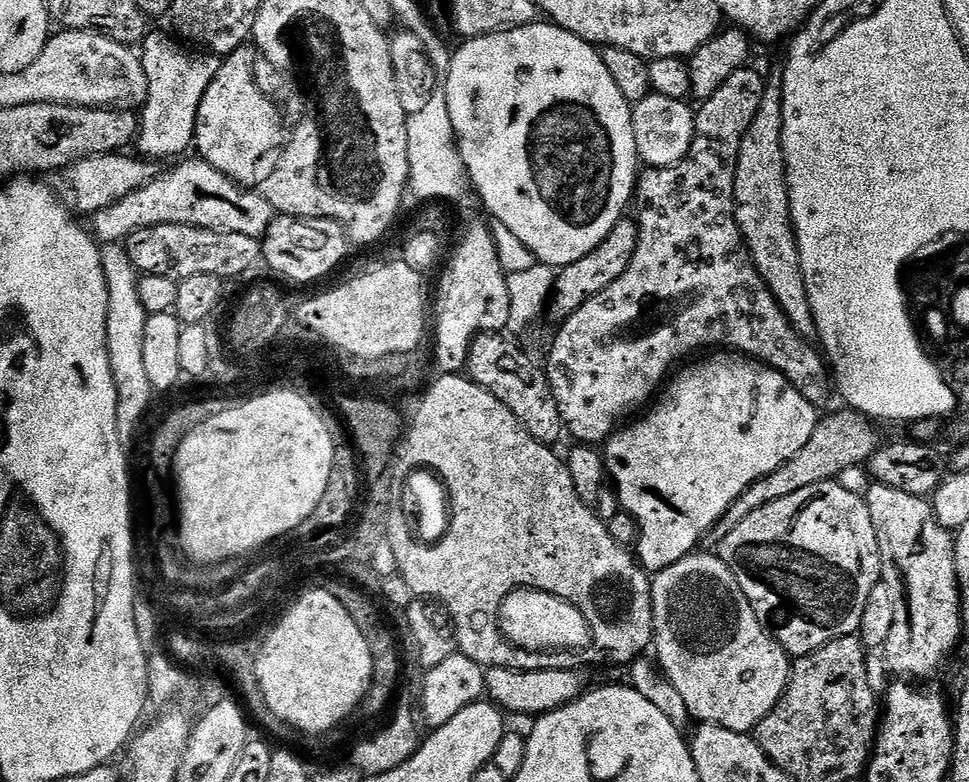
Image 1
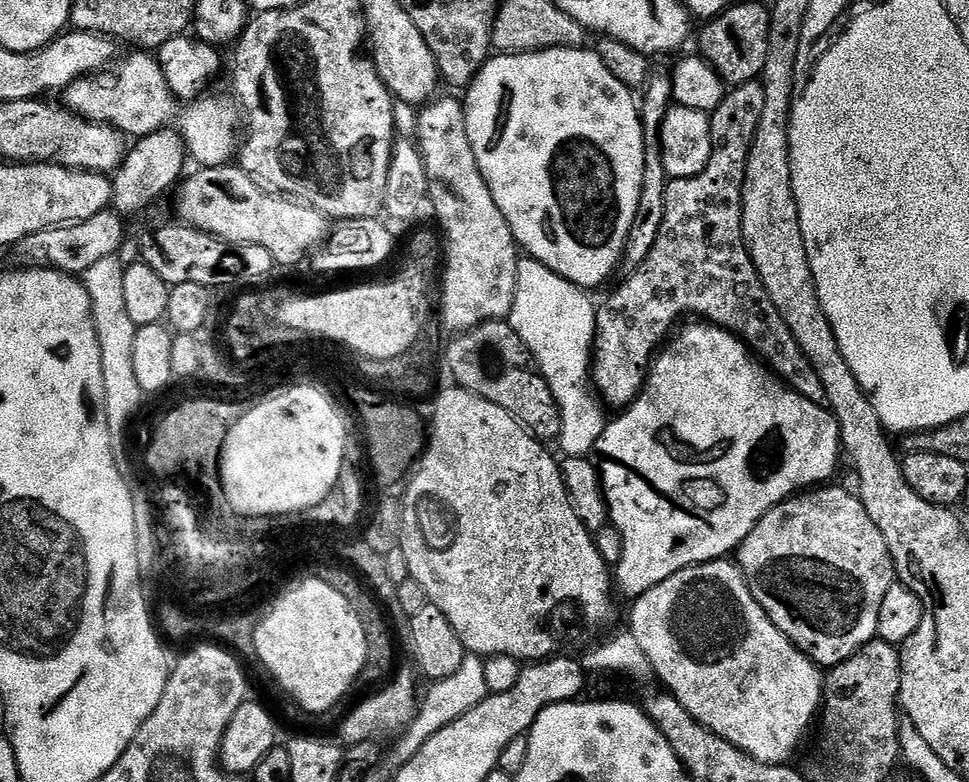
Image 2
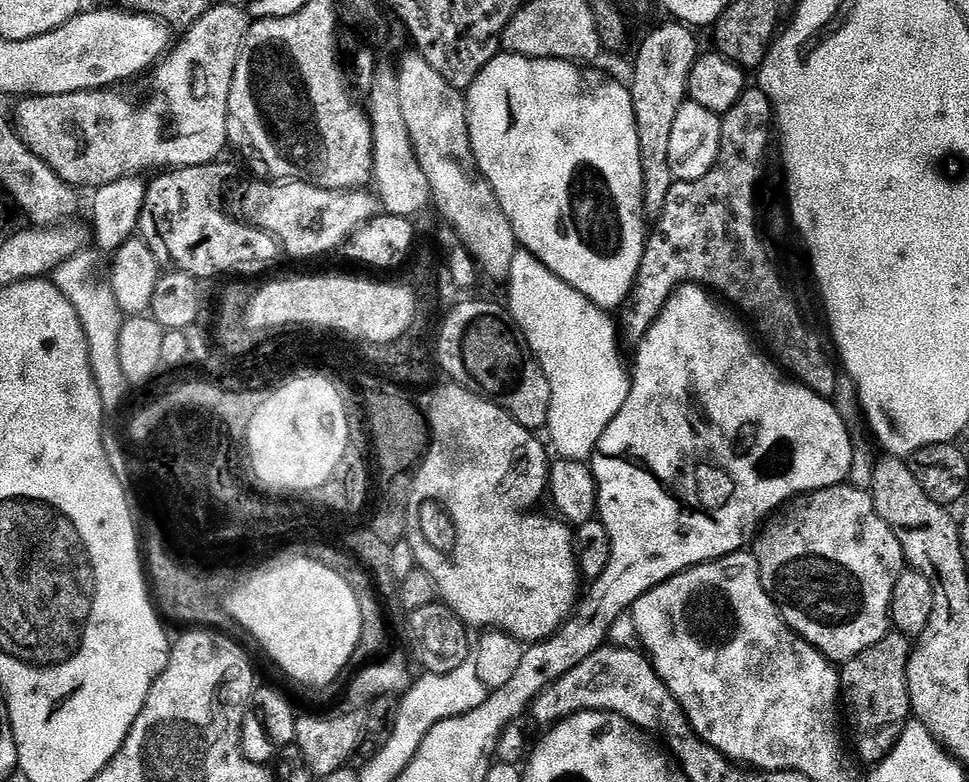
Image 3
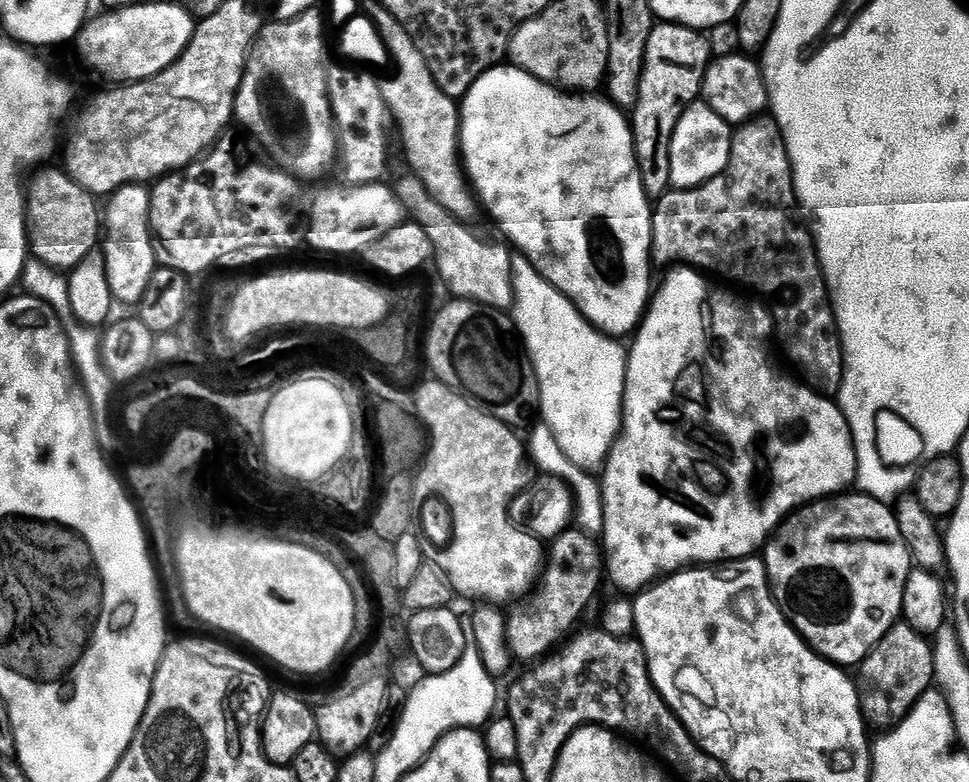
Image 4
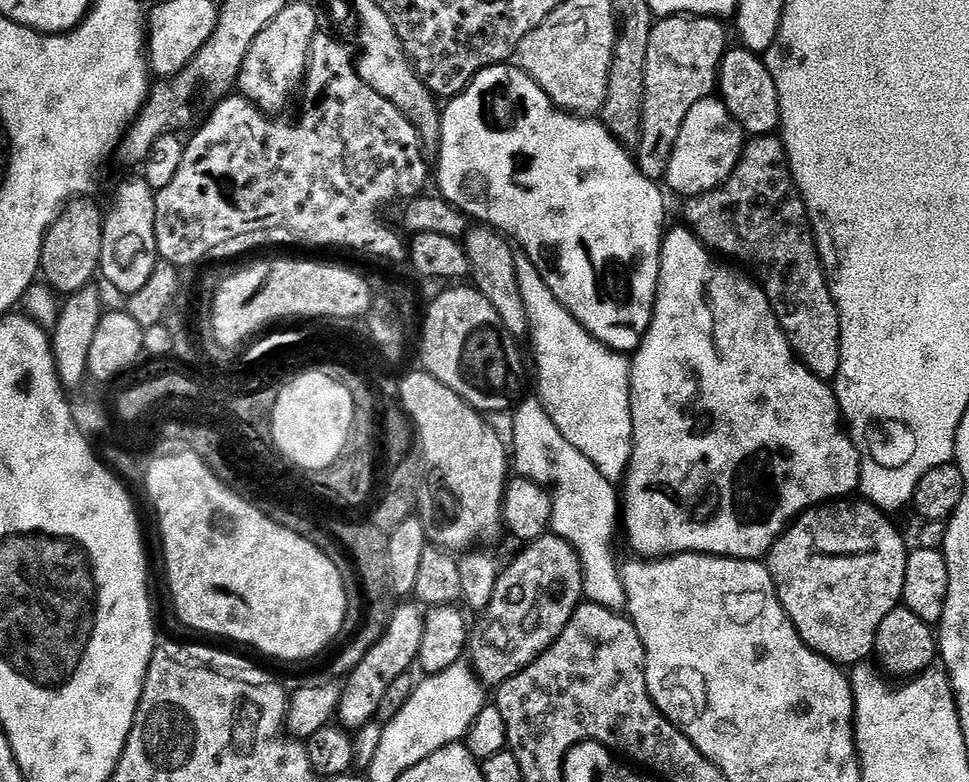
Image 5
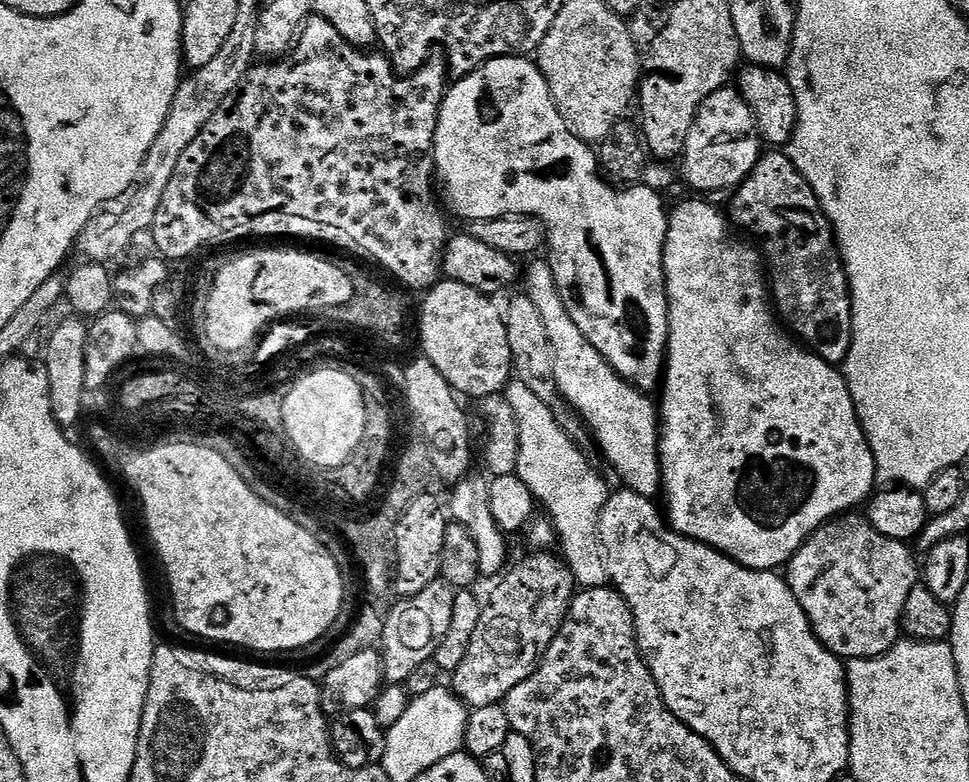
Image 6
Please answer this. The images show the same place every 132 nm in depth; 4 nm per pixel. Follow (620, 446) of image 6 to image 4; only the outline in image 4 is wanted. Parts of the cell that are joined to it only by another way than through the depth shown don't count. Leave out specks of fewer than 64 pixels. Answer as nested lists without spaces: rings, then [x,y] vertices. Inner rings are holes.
[[[522,254],[515,255],[512,260],[513,268],[513,286],[515,290],[514,319],[516,322],[516,330],[520,333],[521,340],[524,341],[524,348],[528,351],[530,362],[534,366],[534,374],[538,378],[538,386],[540,387],[540,403],[539,411],[542,410],[544,416],[543,421],[551,427],[555,434],[556,440],[566,456],[575,466],[589,472],[599,471],[603,467],[603,463],[608,459],[608,455],[619,436],[623,427],[623,407],[624,407],[624,387],[626,386],[626,370],[628,369],[628,352],[626,351],[619,339],[606,336],[599,328],[596,328],[586,317],[576,309],[575,304],[563,296],[549,280],[544,279],[540,275],[539,270],[529,262]]]

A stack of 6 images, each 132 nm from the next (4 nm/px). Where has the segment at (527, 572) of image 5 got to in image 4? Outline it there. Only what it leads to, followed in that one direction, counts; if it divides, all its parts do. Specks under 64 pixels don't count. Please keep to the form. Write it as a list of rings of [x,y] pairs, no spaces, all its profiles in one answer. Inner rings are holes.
[[[569,528],[557,536],[549,547],[540,583],[531,593],[532,598],[511,605],[513,608],[506,618],[507,640],[508,648],[517,661],[537,661],[557,647],[573,631],[572,626],[597,594],[604,556],[601,551],[593,550],[596,546],[593,540],[580,528]]]

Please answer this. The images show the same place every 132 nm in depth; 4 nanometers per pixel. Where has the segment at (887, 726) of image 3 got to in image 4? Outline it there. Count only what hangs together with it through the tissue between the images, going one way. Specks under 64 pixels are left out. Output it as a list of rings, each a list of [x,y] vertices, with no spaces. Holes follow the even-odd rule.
[[[897,622],[874,646],[874,650],[858,666],[858,687],[860,690],[860,709],[864,711],[869,725],[884,724],[895,726],[905,714],[922,698],[924,692],[933,687],[935,674],[933,645],[929,637],[923,636],[909,624]]]

